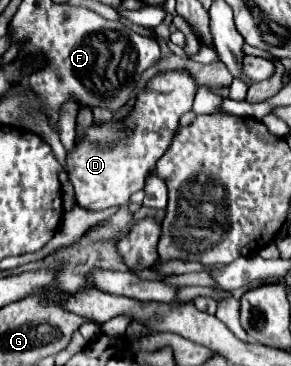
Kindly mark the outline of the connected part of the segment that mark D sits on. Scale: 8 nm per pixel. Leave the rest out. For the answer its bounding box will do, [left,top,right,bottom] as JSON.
[66,72,196,210]

